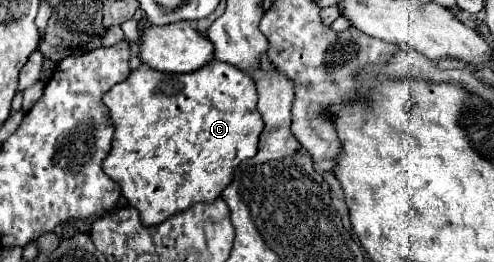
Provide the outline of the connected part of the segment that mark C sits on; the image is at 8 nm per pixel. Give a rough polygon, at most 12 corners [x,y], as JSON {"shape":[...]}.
{"shape":[[145,64],[105,96],[103,172],[145,226],[257,154],[255,82]]}

